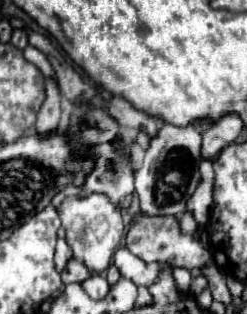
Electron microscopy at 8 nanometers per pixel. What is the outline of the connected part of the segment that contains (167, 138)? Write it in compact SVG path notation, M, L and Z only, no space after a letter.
M164 123L158 131L156 137L150 139L150 147L146 149L146 157L144 163L140 167L140 171L136 173L136 193L140 197L140 209L148 215L182 215L186 209L188 199L192 197L192 193L196 191L198 183L200 183L200 143L202 137L200 133L194 129L194 125L188 127L174 127L170 123Z

